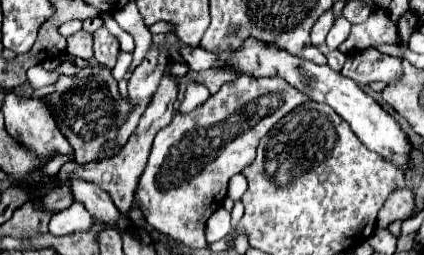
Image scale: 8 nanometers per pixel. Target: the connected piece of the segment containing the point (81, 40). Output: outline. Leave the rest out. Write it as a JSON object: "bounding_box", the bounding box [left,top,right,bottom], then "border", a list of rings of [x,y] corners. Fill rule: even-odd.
{"bounding_box":[66,30,92,60],"border":[[[80,30],[76,34],[72,34],[68,38],[68,46],[66,50],[78,58],[84,58],[84,60],[90,60],[92,58],[92,34]]]}

